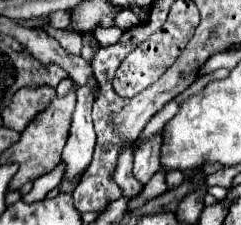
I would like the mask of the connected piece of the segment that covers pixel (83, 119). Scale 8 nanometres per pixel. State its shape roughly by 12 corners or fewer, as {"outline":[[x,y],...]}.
{"outline":[[94,80],[76,86],[78,104],[62,152],[64,180],[90,166],[96,132],[90,118]]}

